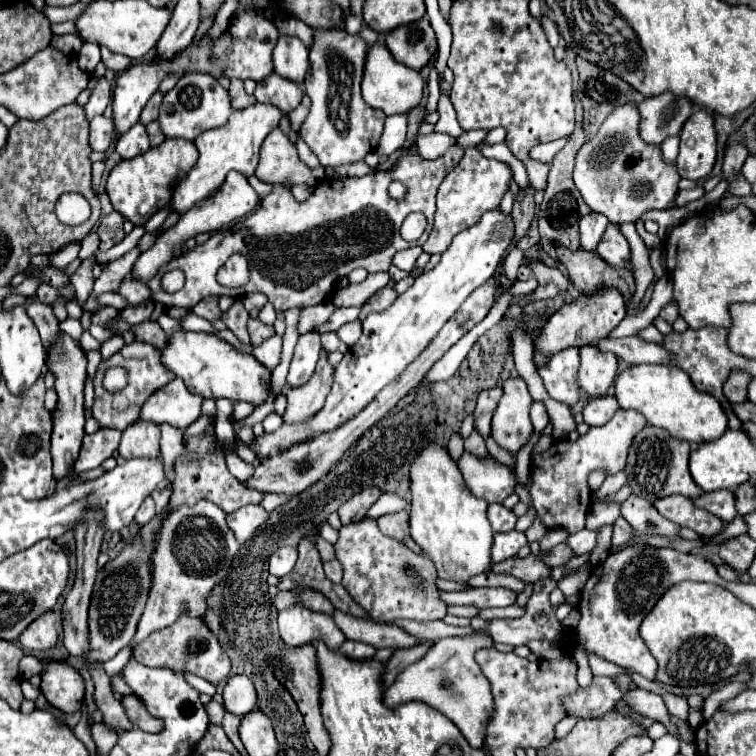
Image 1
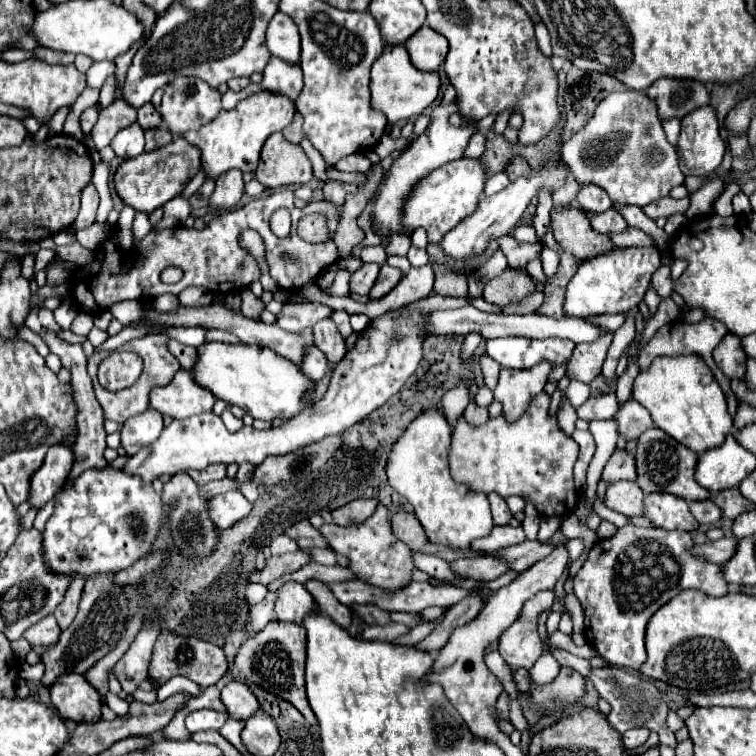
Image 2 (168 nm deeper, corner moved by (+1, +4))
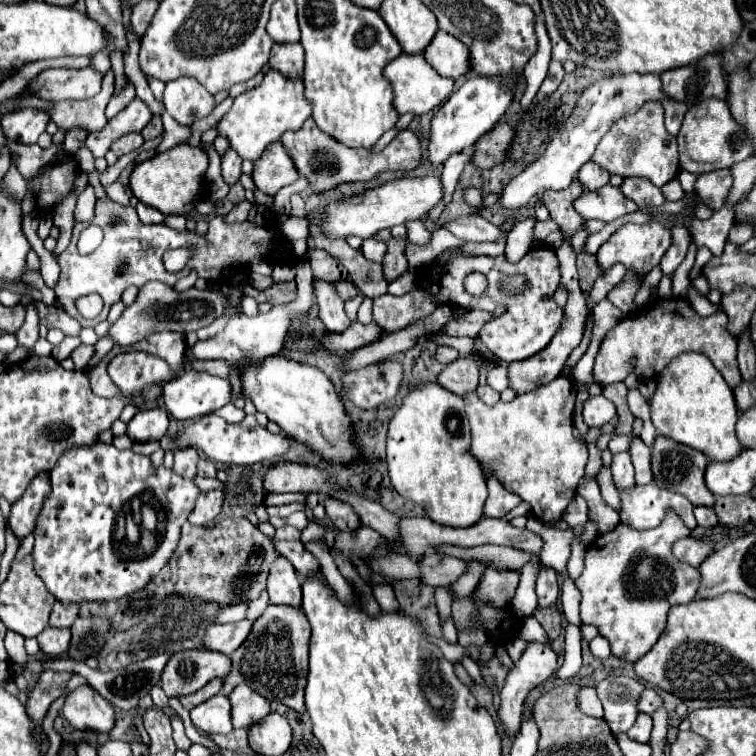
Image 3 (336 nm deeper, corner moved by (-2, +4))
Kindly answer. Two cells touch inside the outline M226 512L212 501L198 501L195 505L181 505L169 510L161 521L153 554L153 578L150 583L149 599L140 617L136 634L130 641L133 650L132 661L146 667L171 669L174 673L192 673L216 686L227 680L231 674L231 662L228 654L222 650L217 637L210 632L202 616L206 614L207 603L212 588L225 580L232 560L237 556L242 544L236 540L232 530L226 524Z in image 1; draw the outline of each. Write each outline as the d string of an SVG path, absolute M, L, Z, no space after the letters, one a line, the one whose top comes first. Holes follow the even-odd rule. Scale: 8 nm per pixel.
M208 500L192 506L181 505L167 512L161 521L153 554L149 599L133 641L129 643L130 649L145 641L151 633L172 626L182 614L199 618L206 614L206 600L212 588L225 580L233 558L242 547L226 524L226 514L220 506Z
M182 614L172 626L151 633L145 641L133 647L132 661L146 667L171 669L174 673L192 673L216 686L227 680L231 674L231 662L228 654L222 650L217 637L210 632L199 617Z

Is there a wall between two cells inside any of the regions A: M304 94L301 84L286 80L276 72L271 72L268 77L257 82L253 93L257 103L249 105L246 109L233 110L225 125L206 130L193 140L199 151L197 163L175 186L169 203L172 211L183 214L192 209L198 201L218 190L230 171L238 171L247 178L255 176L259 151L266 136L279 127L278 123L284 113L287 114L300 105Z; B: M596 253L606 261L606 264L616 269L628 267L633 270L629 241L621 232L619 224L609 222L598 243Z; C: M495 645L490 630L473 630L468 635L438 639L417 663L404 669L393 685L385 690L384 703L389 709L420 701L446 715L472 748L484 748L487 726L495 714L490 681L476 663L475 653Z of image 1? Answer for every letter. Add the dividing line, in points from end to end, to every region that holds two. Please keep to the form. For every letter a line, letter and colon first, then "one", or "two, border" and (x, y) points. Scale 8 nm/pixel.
A: two, border (257, 102), (273, 104), (283, 113)
B: one
C: one

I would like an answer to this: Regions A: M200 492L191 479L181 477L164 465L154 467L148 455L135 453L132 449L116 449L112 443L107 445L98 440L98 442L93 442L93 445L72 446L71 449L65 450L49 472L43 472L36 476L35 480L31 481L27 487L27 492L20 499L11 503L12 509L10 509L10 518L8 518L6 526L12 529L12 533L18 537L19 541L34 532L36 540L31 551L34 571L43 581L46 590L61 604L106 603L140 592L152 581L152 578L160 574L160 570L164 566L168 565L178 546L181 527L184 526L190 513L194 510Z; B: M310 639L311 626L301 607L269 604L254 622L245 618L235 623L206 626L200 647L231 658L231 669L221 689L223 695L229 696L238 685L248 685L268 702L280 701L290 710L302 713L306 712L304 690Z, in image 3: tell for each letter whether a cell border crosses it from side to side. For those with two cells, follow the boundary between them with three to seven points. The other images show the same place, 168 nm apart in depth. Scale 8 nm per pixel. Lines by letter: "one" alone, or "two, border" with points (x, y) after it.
A: two, border (49, 472), (49, 489), (35, 519), (33, 531)
B: two, border (253, 622), (242, 643), (229, 656)

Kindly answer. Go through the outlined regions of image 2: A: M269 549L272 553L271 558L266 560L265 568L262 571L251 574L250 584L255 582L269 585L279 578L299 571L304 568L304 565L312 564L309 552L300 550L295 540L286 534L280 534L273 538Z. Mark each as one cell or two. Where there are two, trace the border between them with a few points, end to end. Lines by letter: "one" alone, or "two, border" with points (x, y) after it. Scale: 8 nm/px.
A: two, border (299, 550), (284, 555), (272, 556)

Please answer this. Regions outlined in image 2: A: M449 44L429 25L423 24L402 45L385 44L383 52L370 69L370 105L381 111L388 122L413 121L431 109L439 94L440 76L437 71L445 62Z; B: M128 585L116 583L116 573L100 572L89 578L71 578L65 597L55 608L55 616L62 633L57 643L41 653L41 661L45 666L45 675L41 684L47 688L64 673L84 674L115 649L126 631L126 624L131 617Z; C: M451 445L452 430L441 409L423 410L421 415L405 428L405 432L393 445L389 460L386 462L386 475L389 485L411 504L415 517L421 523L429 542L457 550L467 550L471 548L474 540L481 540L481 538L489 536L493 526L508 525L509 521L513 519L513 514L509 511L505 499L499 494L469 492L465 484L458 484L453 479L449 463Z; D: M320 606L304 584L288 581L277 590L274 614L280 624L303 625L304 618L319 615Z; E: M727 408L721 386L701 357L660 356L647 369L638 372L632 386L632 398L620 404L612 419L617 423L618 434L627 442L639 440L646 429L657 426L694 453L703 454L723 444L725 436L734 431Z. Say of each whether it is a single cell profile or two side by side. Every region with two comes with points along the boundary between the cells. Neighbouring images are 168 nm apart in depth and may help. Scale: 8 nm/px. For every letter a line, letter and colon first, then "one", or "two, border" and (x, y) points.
A: two, border (404, 44), (403, 46), (410, 61), (417, 68), (436, 72)
B: two, border (86, 578), (76, 615), (68, 626), (62, 630)
C: two, border (488, 494), (487, 499), (494, 525)
D: one
E: two, border (631, 398), (634, 398), (648, 412), (654, 425)

